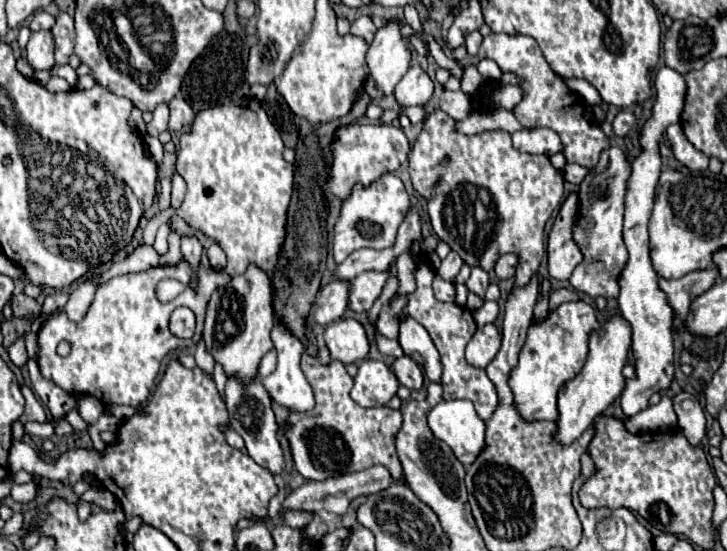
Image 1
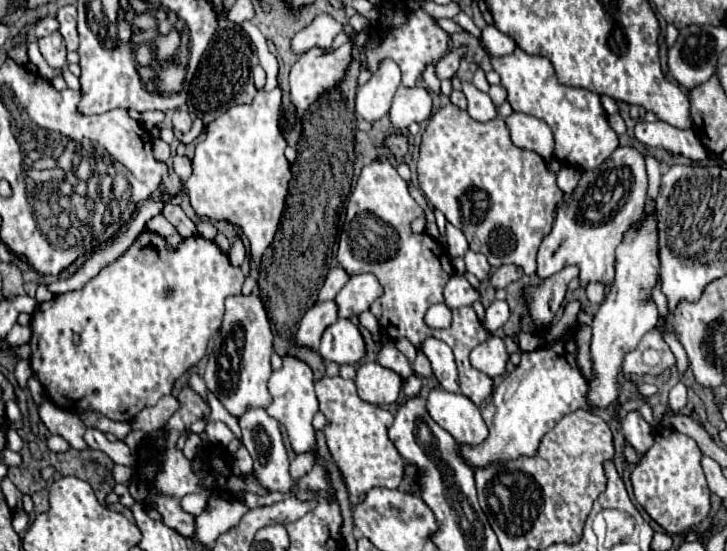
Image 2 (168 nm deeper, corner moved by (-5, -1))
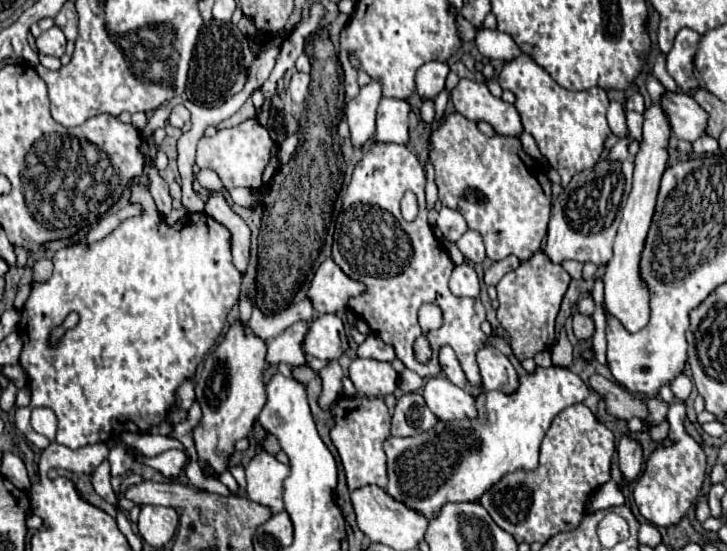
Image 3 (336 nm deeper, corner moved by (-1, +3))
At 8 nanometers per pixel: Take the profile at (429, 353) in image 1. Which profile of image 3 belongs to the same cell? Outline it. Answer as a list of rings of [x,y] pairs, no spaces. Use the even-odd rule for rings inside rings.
[[[441,346],[441,350],[439,350],[439,364],[441,364],[441,370],[447,374],[447,378],[455,384],[455,386],[459,386],[459,388],[463,388],[467,382],[465,382],[465,374],[463,374],[463,370],[461,370],[461,366],[459,366],[459,362],[457,362],[457,356],[455,356],[455,352],[451,350],[451,346]]]

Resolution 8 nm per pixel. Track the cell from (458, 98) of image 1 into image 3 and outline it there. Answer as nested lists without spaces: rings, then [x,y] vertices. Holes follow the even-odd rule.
[[[463,78],[451,90],[451,100],[459,114],[465,114],[465,118],[473,122],[489,122],[499,136],[521,136],[523,132],[523,122],[517,108],[491,96],[485,84]]]

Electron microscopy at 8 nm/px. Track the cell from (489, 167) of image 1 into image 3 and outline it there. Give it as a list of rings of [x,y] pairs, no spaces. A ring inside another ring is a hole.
[[[451,112],[451,114],[445,114],[441,122],[437,122],[437,126],[431,130],[427,142],[429,142],[429,162],[431,162],[433,168],[435,168],[435,184],[437,184],[437,190],[439,190],[439,202],[441,202],[443,206],[447,206],[447,208],[453,208],[453,210],[461,212],[463,218],[467,220],[469,230],[475,230],[475,232],[481,234],[481,238],[483,238],[483,242],[485,242],[487,258],[491,258],[493,262],[497,262],[497,260],[503,260],[503,258],[507,258],[509,254],[513,254],[513,256],[517,256],[521,262],[525,262],[525,260],[529,260],[535,252],[541,250],[541,242],[543,242],[543,238],[545,238],[545,234],[547,234],[547,222],[549,222],[549,212],[551,212],[551,186],[553,186],[553,184],[551,184],[551,180],[535,166],[533,158],[523,150],[519,138],[487,136],[487,134],[483,134],[483,132],[477,128],[475,122],[467,120],[463,114]]]

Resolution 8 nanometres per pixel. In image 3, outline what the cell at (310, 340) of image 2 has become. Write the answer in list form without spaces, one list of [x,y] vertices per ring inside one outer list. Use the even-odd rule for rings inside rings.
[[[297,322],[289,326],[283,334],[275,336],[267,342],[267,362],[269,364],[289,364],[289,366],[301,366],[307,362],[307,356],[303,352],[303,340],[309,332],[309,322]]]

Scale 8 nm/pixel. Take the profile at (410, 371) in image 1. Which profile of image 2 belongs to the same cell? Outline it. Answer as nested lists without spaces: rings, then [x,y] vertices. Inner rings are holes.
[[[385,342],[381,344],[381,350],[377,354],[377,362],[385,368],[391,368],[393,372],[397,372],[401,378],[409,378],[413,374],[411,364],[407,362],[407,358],[395,348],[393,342]]]

